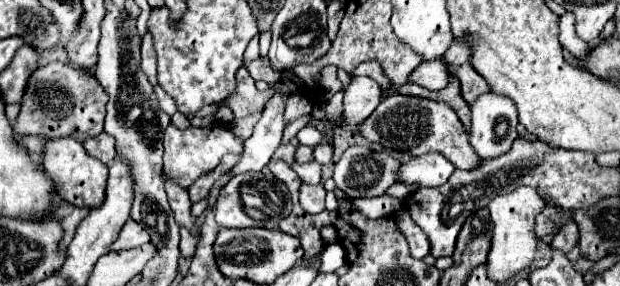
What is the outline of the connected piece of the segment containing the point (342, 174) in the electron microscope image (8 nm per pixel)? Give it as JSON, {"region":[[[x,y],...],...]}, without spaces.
{"region":[[[355,145],[355,147],[349,147],[343,153],[343,157],[337,161],[333,179],[335,179],[337,187],[341,191],[345,191],[351,199],[377,197],[377,195],[383,195],[389,185],[393,185],[393,179],[397,175],[399,165],[401,165],[399,161],[395,161],[391,155],[387,155],[383,151],[373,151],[365,145]]]}

